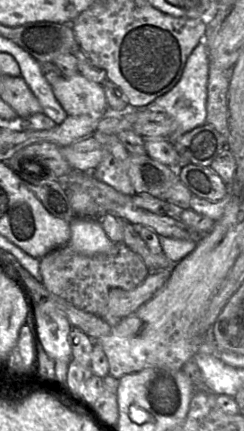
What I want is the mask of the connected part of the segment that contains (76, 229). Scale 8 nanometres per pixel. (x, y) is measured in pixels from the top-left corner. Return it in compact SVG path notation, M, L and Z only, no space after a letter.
M74 216L69 223L71 238L65 246L77 253L94 256L108 253L116 246L105 233L99 219Z

